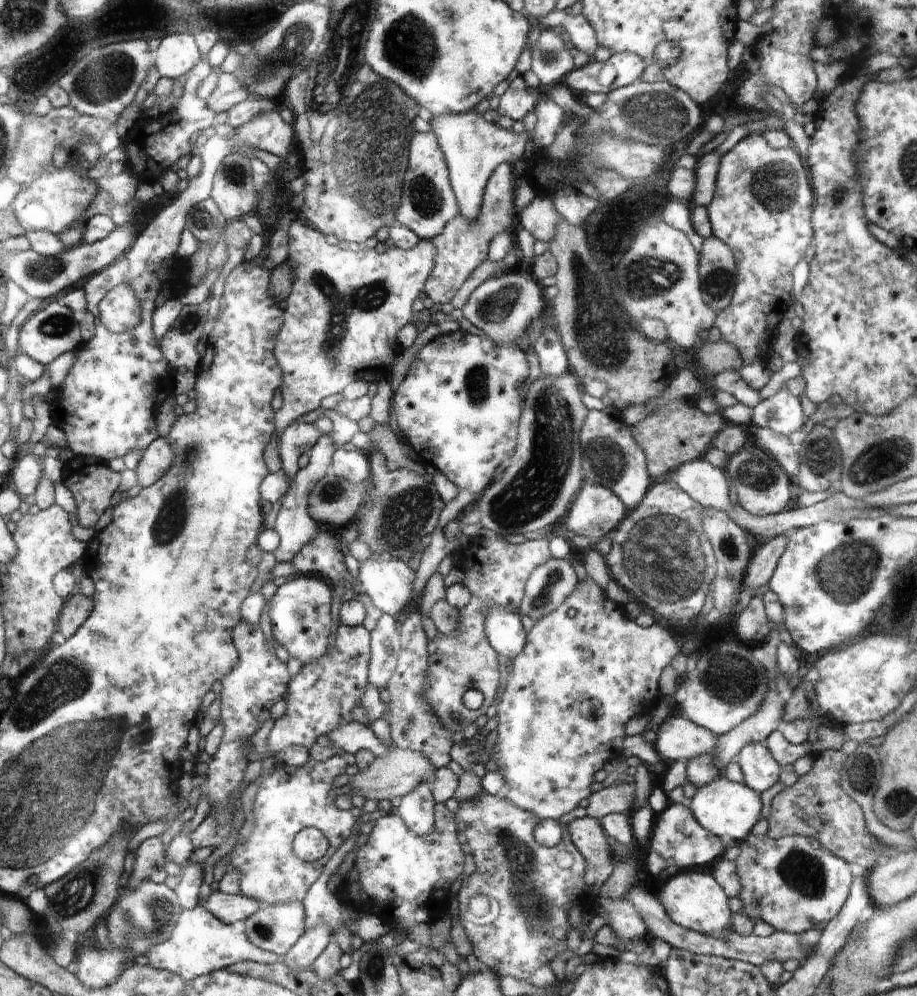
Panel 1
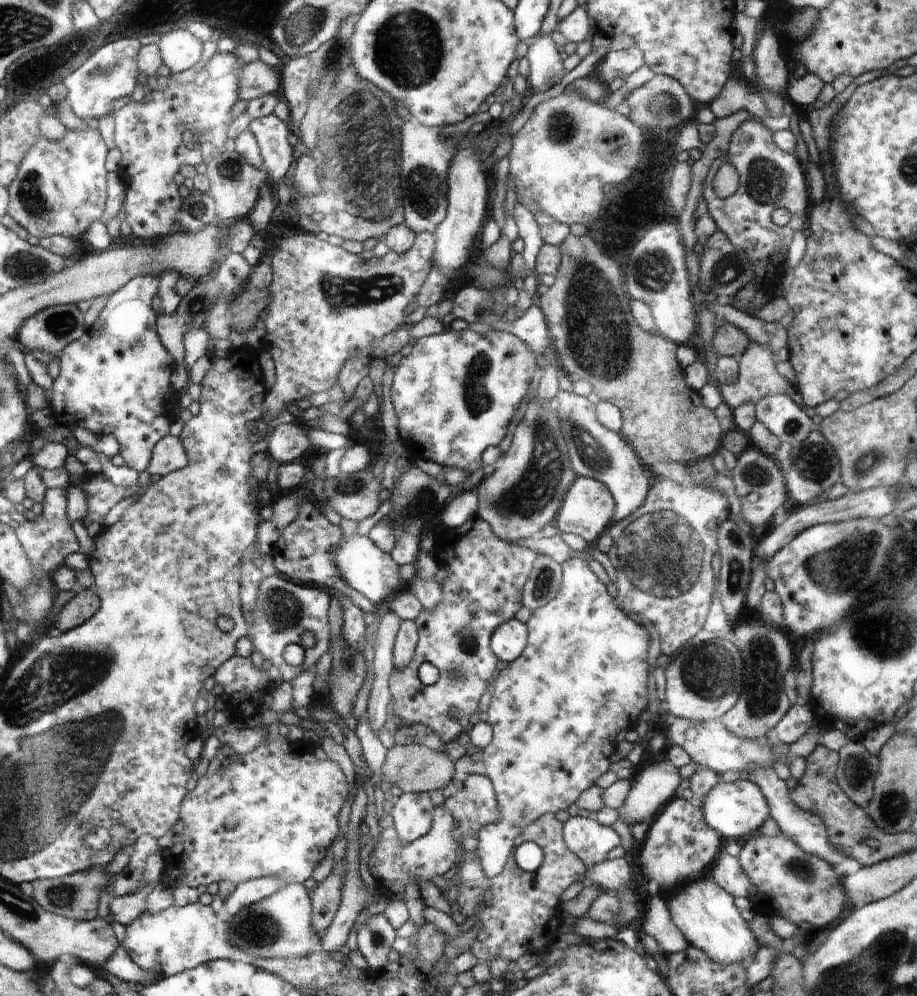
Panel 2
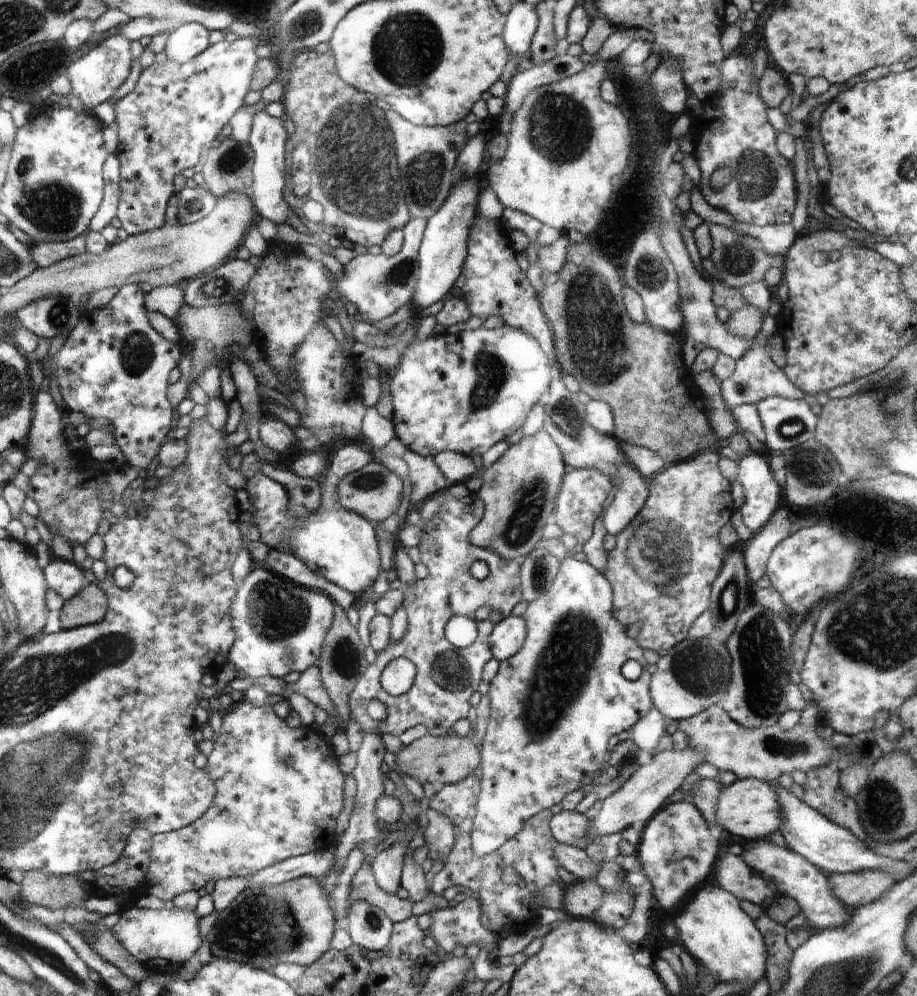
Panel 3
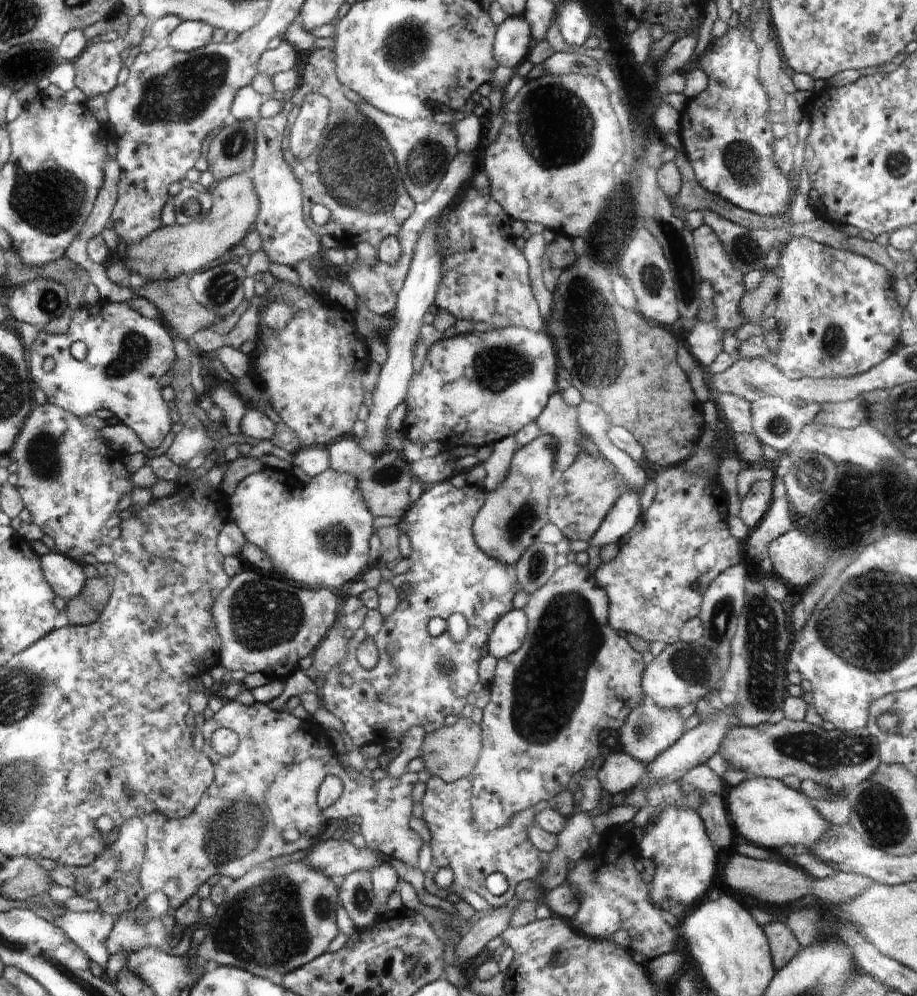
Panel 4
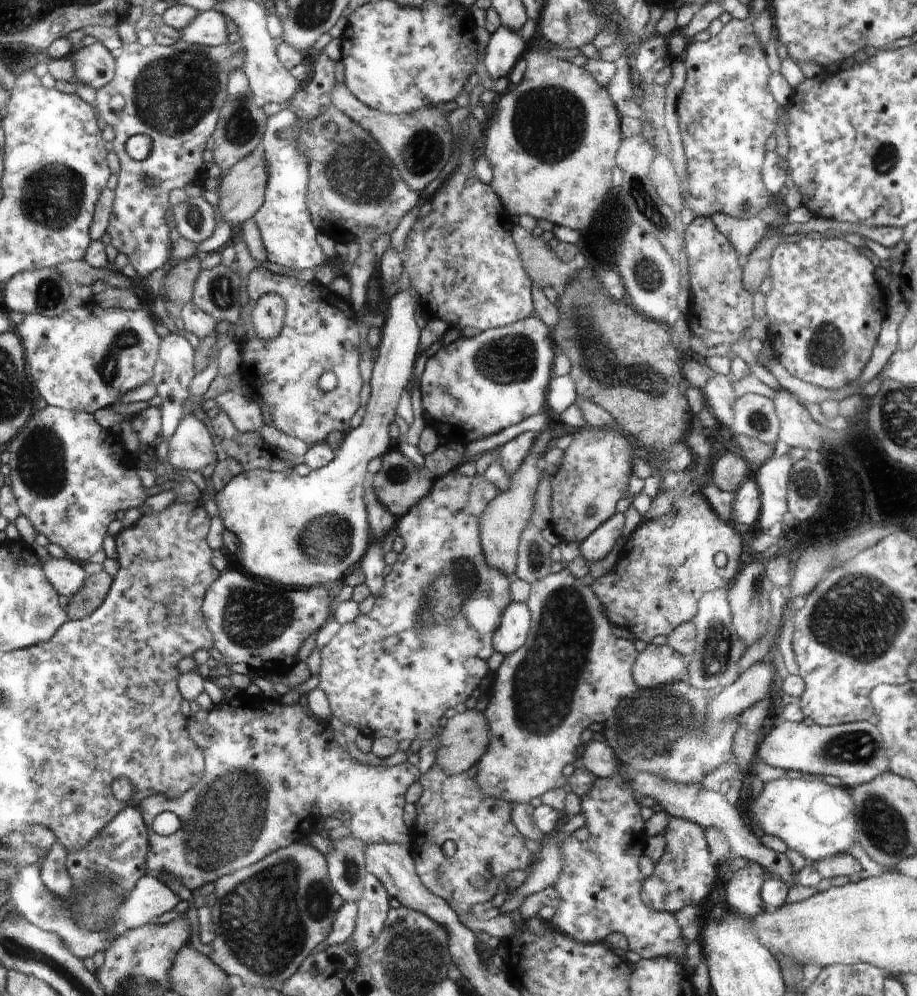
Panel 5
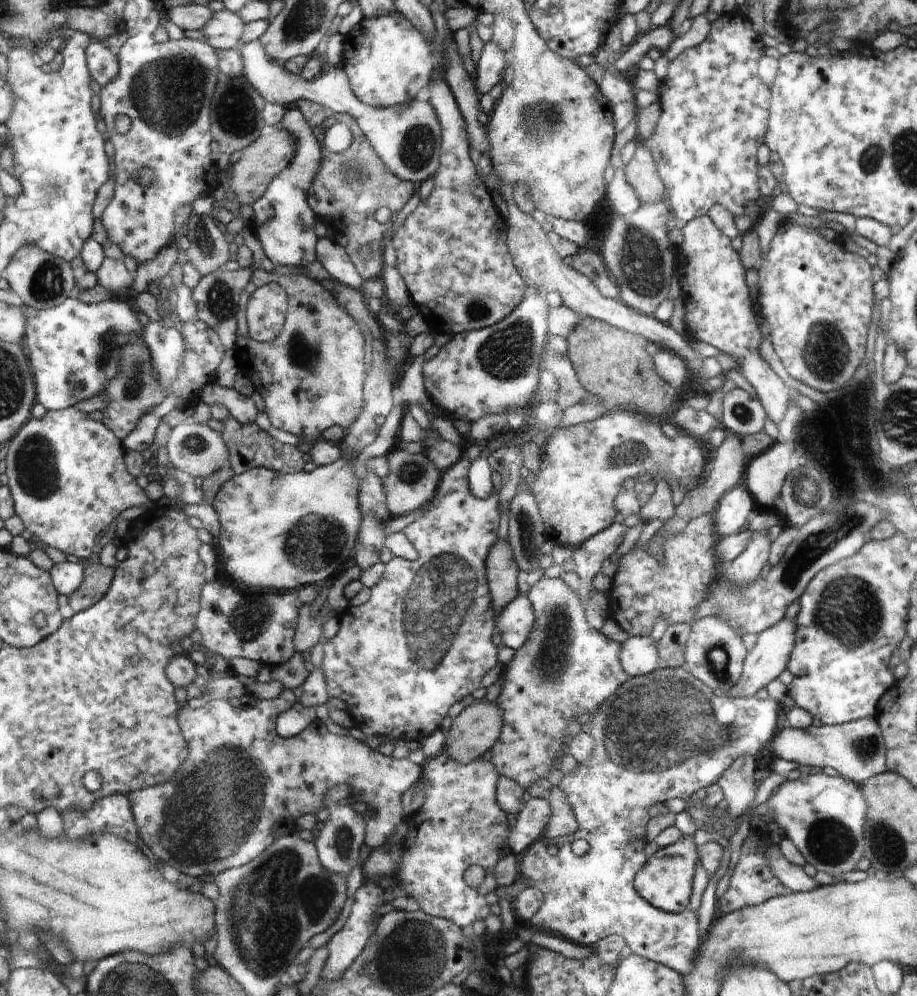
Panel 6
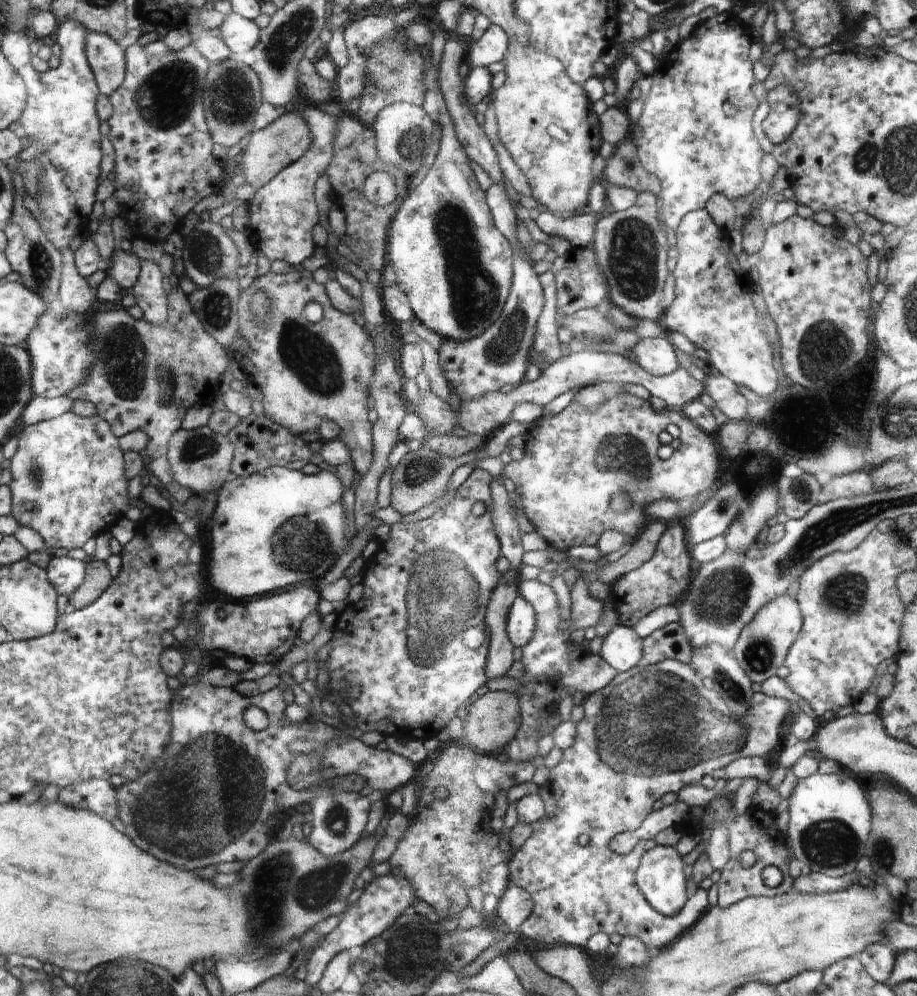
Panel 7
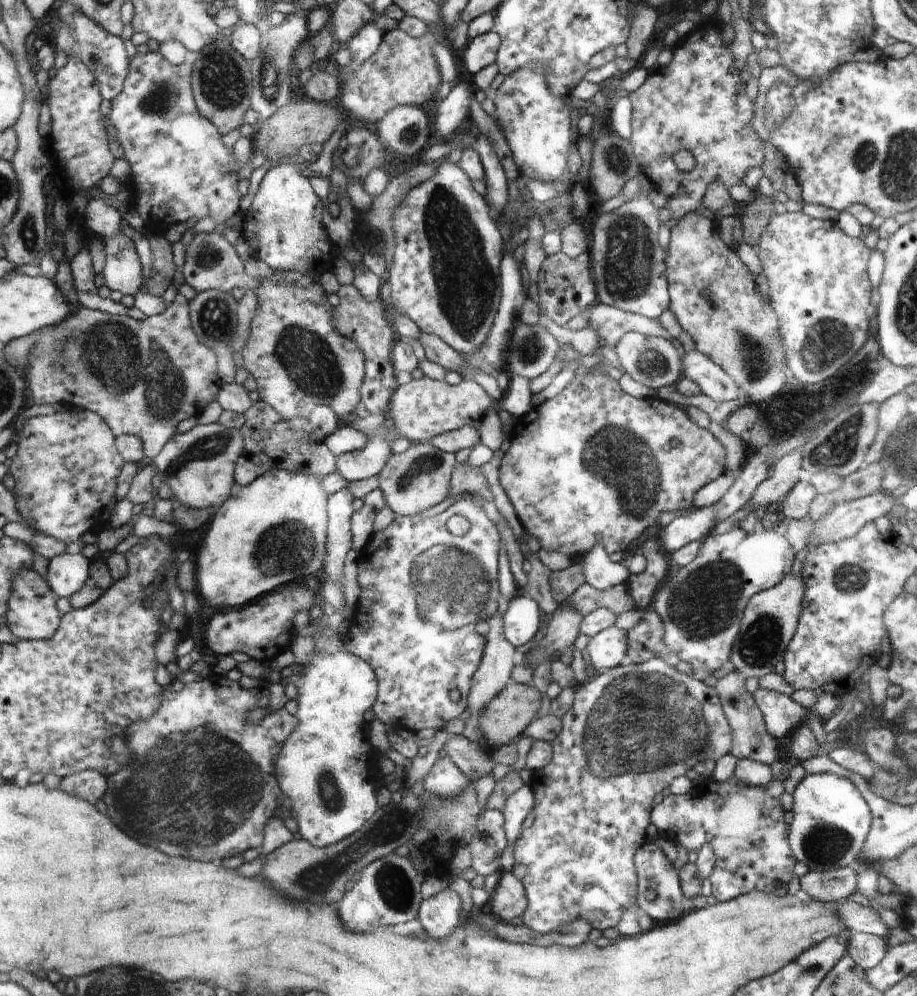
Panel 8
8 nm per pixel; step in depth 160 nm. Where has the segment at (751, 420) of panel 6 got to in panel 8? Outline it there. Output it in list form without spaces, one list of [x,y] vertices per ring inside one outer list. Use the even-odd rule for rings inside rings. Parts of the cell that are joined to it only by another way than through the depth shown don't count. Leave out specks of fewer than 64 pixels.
[[[698,350],[685,352],[682,359],[684,376],[698,384],[701,393],[716,402],[730,402],[740,396],[739,386],[712,359]]]

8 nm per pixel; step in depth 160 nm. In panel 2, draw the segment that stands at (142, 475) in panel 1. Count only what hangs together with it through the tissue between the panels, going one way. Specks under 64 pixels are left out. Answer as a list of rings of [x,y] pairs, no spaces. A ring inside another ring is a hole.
[[[179,437],[161,438],[152,452],[152,460],[145,476],[164,476],[189,464],[188,452]]]

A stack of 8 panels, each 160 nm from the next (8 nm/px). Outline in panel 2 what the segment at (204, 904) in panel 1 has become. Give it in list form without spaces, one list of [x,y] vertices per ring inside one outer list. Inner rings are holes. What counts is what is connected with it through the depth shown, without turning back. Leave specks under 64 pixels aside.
[[[260,877],[238,883],[232,894],[225,898],[224,905],[232,916],[236,916],[244,907],[272,896],[284,884],[285,881],[279,877]]]

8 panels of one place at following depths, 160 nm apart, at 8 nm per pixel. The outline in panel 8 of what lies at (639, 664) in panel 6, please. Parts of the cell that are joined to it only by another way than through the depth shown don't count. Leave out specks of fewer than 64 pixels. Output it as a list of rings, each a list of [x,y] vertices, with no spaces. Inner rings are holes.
[[[616,625],[608,627],[588,641],[587,649],[596,672],[614,669],[624,662],[628,652],[627,632]]]

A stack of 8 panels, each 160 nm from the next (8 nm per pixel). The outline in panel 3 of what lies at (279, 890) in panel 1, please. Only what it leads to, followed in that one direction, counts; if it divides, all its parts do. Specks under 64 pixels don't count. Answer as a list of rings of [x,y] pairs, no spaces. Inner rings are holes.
[[[243,699],[234,703],[232,708],[228,708],[222,712],[223,722],[219,738],[213,744],[214,750],[208,756],[205,771],[208,772],[209,777],[216,784],[216,800],[203,816],[198,818],[192,824],[185,826],[183,829],[177,831],[170,831],[168,834],[156,833],[153,835],[153,848],[150,852],[150,864],[147,870],[144,882],[148,882],[146,886],[150,888],[150,894],[160,898],[165,902],[172,901],[172,899],[188,890],[200,890],[205,886],[208,880],[218,881],[221,879],[229,879],[230,877],[250,877],[257,873],[260,869],[265,869],[270,865],[276,865],[282,861],[288,860],[290,857],[297,857],[305,855],[306,853],[318,852],[328,850],[336,845],[334,836],[334,828],[336,826],[336,819],[342,806],[344,806],[344,774],[338,768],[338,758],[334,756],[330,744],[320,738],[320,732],[314,732],[315,725],[305,726],[301,725],[298,728],[290,728],[286,725],[278,715],[273,705],[266,704],[264,706],[254,706],[250,701]]]

